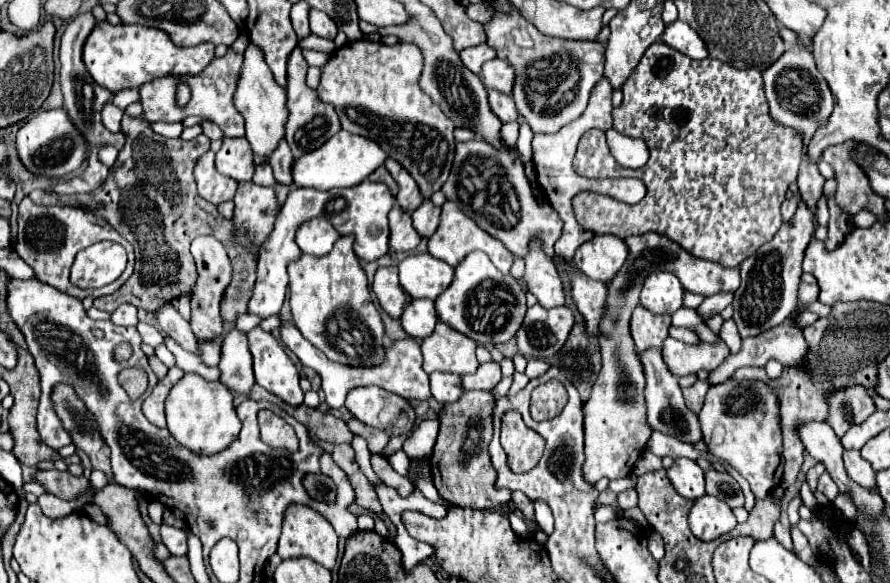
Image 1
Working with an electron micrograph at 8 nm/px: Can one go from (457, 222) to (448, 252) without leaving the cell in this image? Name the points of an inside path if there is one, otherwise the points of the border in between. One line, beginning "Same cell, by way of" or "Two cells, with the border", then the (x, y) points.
Same cell, by way of (452, 237)

